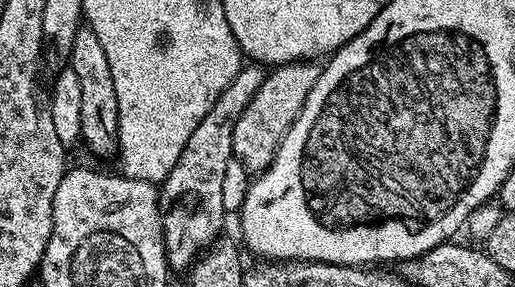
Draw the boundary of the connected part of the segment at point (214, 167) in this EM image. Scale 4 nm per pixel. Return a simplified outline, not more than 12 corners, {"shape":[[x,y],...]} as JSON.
{"shape":[[241,67],[162,183],[169,270],[225,232],[234,127],[265,70]]}

